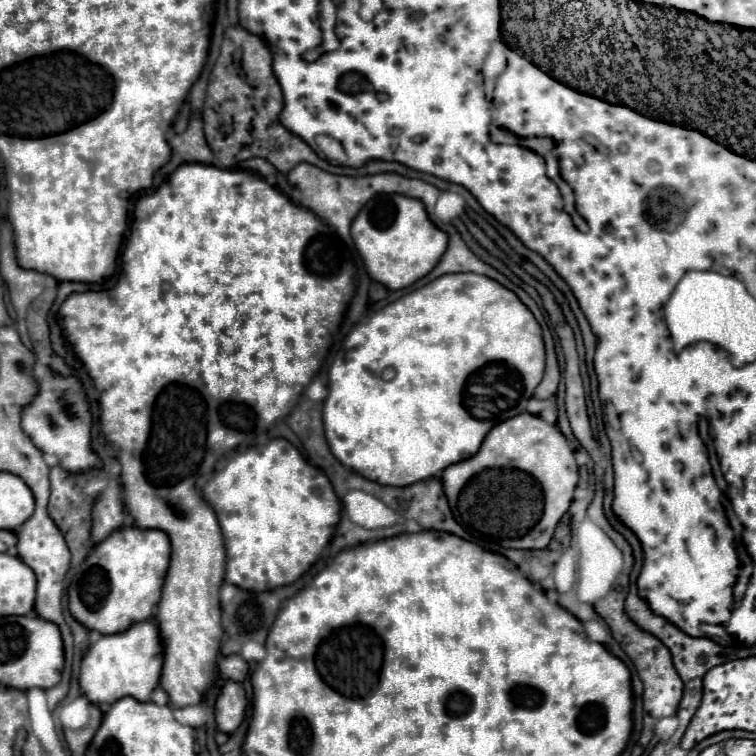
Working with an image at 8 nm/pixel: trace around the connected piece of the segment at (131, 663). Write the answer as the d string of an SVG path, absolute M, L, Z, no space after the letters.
M153 619L133 623L129 629L121 633L101 635L97 643L93 643L83 661L81 661L81 677L79 685L91 703L113 703L121 697L135 697L137 701L149 701L151 691L159 683L159 673L163 667L163 639L159 637L159 627Z

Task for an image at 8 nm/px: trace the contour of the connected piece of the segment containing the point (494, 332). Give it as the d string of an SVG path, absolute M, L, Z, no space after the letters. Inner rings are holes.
M479 273L441 275L435 281L423 285L421 289L415 289L415 291L407 293L405 297L393 301L391 305L383 307L381 311L371 315L371 319L367 323L355 325L353 331L345 337L341 359L335 361L333 369L329 371L329 385L327 385L329 395L323 405L325 437L329 441L333 455L343 465L357 471L359 475L363 475L371 481L377 481L381 485L391 485L391 487L413 485L417 481L435 477L447 465L453 465L453 463L465 461L467 457L473 457L479 451L483 437L489 433L489 429L493 429L495 425L499 425L519 413L525 413L527 401L533 397L535 387L543 379L543 371L545 371L545 343L543 343L541 325L537 323L533 313L523 305L523 301L513 291L509 291L495 279L479 275ZM387 367L391 367L395 371L393 379L383 379L383 373Z

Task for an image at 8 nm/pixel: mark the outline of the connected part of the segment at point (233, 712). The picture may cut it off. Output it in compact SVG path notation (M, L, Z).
M227 681L215 703L215 719L219 729L225 733L233 733L245 717L245 707L247 695L243 685L235 683L235 707L233 707L233 681Z

